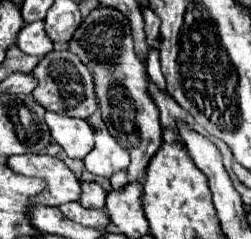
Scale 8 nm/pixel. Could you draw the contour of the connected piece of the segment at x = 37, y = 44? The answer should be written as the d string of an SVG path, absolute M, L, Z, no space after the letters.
M43 21L25 23L25 27L17 35L17 47L27 55L47 55L53 49L53 43L51 39L47 39L47 31L43 31Z

